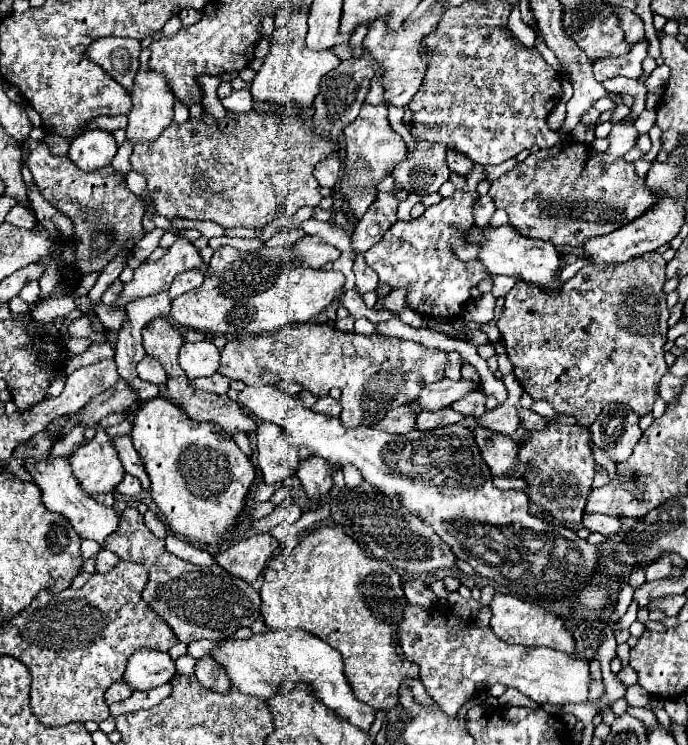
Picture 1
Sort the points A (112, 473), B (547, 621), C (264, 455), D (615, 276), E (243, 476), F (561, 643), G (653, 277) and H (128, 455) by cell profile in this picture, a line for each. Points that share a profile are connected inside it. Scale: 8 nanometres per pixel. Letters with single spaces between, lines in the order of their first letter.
A
B F
C
D G
E
H

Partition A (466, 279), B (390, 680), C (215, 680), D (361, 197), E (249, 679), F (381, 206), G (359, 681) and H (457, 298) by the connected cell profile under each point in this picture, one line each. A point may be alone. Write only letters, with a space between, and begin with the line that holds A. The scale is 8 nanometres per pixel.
A H
B G
C
D
E
F

